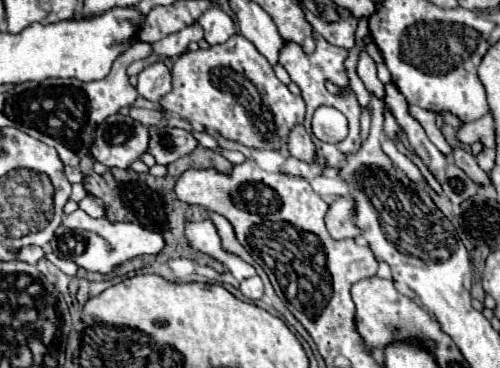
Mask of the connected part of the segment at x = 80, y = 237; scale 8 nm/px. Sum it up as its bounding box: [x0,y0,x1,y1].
[51,209,165,275]

